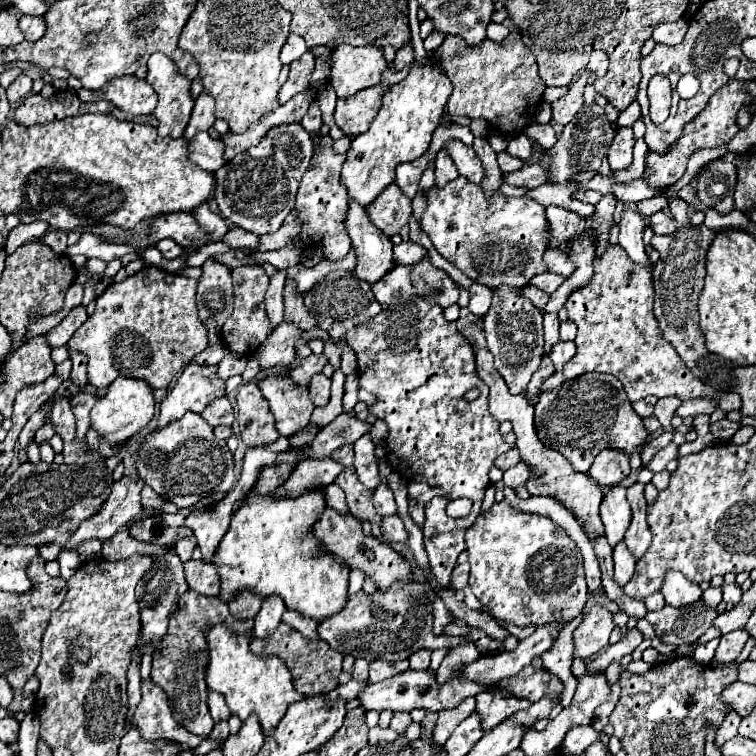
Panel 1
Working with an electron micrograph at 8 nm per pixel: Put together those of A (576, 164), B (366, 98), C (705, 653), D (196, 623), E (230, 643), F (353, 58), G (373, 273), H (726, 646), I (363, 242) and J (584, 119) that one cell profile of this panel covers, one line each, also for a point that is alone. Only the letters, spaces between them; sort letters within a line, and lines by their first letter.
A J
B
C
D
E
F
G I
H

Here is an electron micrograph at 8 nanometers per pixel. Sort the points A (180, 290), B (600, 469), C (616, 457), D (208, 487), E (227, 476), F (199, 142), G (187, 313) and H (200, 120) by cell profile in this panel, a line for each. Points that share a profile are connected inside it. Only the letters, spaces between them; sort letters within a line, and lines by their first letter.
A G
B C
D E
F
H

